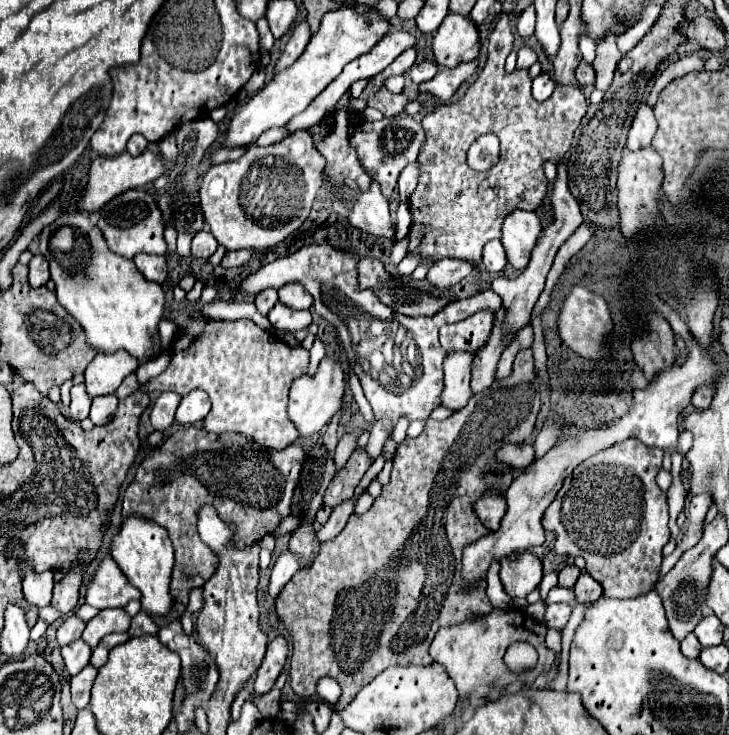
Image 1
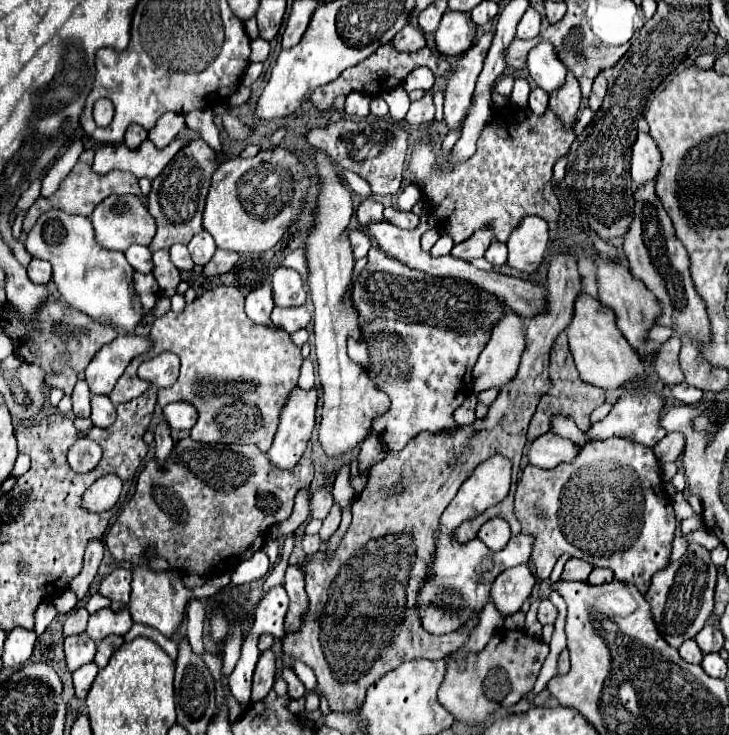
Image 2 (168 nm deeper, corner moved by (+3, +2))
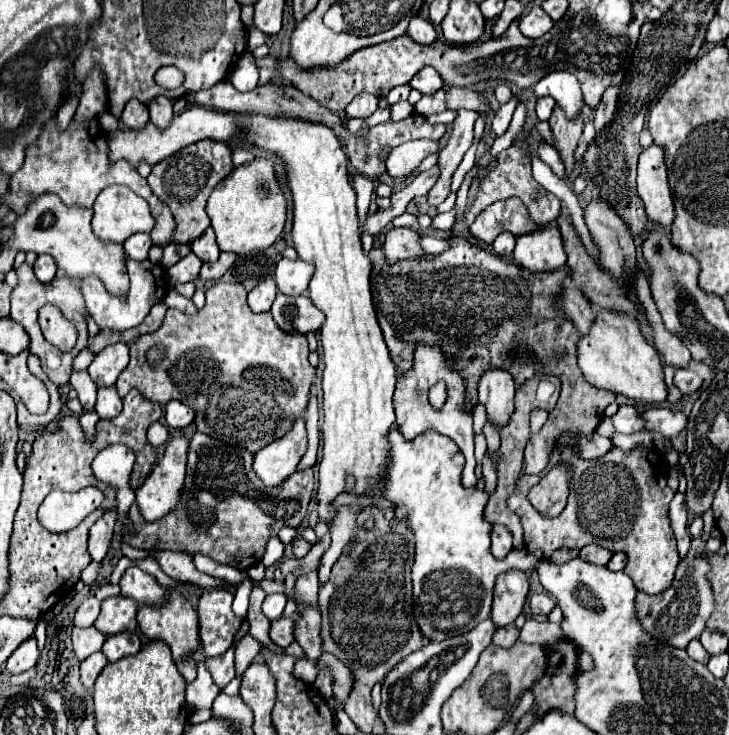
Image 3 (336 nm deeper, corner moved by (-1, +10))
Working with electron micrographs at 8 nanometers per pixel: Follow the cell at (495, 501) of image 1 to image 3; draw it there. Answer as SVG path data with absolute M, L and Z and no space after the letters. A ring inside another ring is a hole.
M494 524L490 538L492 538L492 554L496 558L504 558L512 550L512 534L506 526Z

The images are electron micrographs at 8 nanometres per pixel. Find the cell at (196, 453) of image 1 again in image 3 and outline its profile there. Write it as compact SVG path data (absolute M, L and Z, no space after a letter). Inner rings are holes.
M196 432L188 446L186 480L184 480L184 488L182 488L178 506L166 518L160 518L158 522L146 522L146 520L142 520L138 504L134 502L130 508L132 530L128 526L124 526L122 542L130 544L134 548L146 550L146 552L174 550L174 552L186 552L186 554L204 554L204 556L210 556L212 560L216 560L218 564L230 564L238 570L248 570L250 566L258 564L264 554L266 542L272 536L276 536L280 528L284 528L284 526L296 528L304 520L308 502L312 498L312 490L314 490L314 472L312 472L312 468L296 470L290 478L286 478L286 482L282 482L282 486L276 486L274 490L270 490L270 488L262 490L262 480L254 474L252 462L254 462L254 452L250 452L246 448L224 444L216 438Z

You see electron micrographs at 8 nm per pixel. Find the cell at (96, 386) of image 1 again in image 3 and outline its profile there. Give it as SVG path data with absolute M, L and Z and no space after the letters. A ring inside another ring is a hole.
M124 342L114 346L106 346L106 350L98 352L88 366L88 374L98 386L114 386L118 374L128 366L130 348Z

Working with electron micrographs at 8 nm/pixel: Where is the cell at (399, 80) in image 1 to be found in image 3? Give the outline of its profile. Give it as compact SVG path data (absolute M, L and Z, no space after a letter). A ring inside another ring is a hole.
M398 102L392 106L392 120L408 118L412 112L414 112L414 106L410 102Z

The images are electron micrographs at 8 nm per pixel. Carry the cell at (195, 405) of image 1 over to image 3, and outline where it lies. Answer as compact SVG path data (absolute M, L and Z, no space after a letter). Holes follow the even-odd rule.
M168 402L164 416L166 416L166 424L172 428L184 428L194 422L194 410L190 410L182 402Z

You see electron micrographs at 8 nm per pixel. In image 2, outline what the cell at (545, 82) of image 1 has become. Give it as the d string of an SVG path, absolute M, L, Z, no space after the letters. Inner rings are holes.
M532 90L530 92L530 110L534 112L534 114L538 114L538 116L542 116L544 112L546 112L546 108L548 108L548 94L544 92L544 90Z

